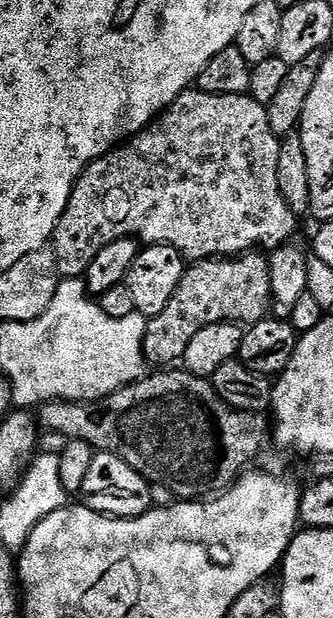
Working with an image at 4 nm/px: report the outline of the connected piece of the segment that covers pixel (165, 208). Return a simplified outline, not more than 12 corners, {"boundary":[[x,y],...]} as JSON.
{"boundary":[[190,89],[77,178],[51,246],[186,260],[297,231],[248,95]]}

